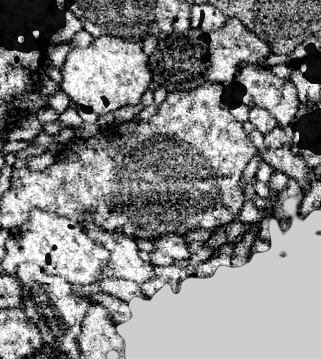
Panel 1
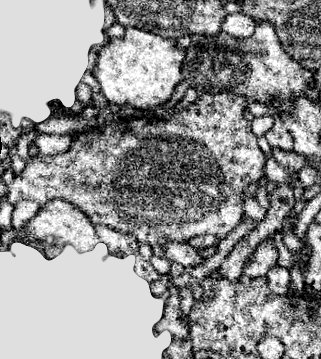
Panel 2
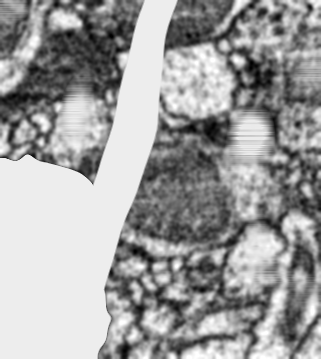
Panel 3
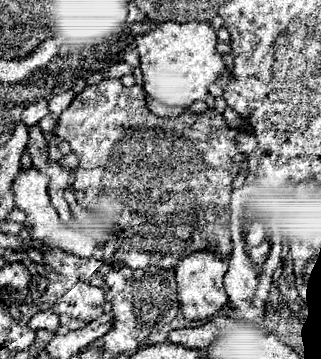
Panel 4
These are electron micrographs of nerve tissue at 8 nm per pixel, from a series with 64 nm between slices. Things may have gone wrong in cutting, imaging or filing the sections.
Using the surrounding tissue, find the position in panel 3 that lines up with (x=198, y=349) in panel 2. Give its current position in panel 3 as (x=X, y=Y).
(x=121, y=357)

